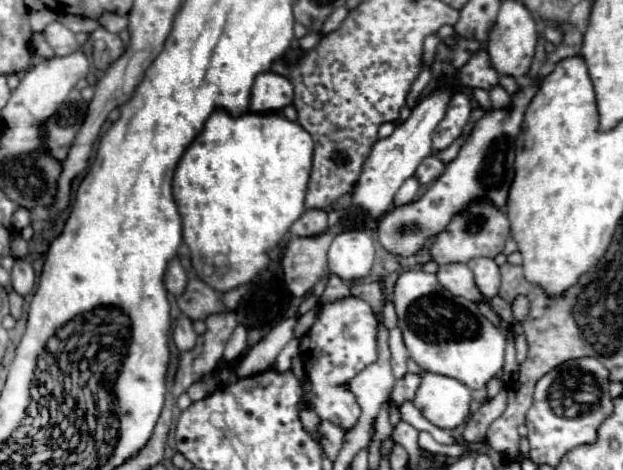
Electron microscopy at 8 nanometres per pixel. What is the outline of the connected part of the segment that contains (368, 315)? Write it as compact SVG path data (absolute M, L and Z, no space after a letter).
M346 297L320 305L318 319L300 339L300 357L312 383L312 403L320 419L328 419L344 429L356 425L360 417L360 405L354 393L348 389L348 383L360 371L364 371L366 365L376 361L376 333L376 315L364 299Z

